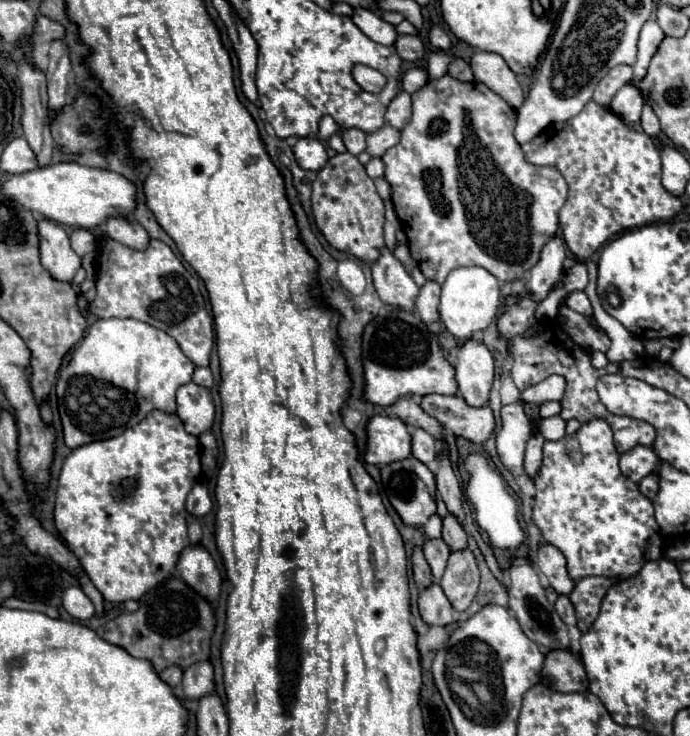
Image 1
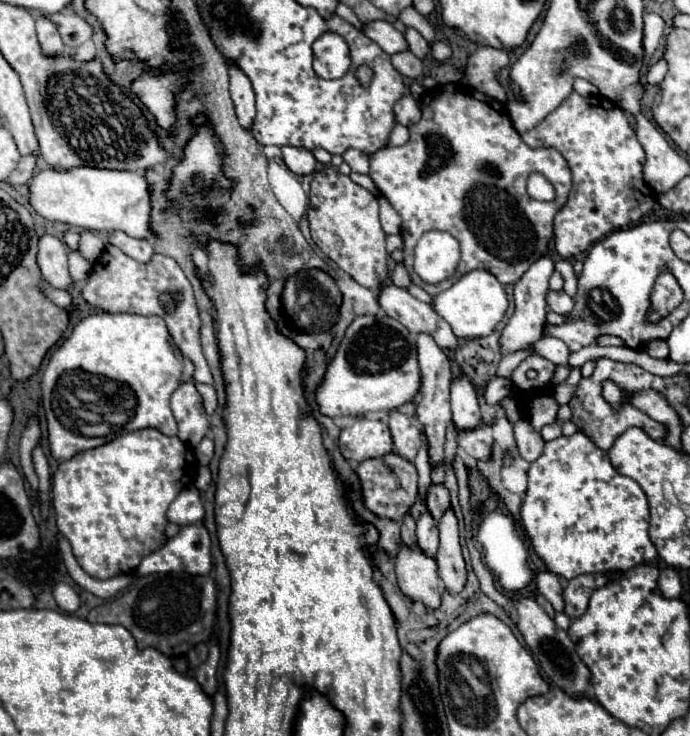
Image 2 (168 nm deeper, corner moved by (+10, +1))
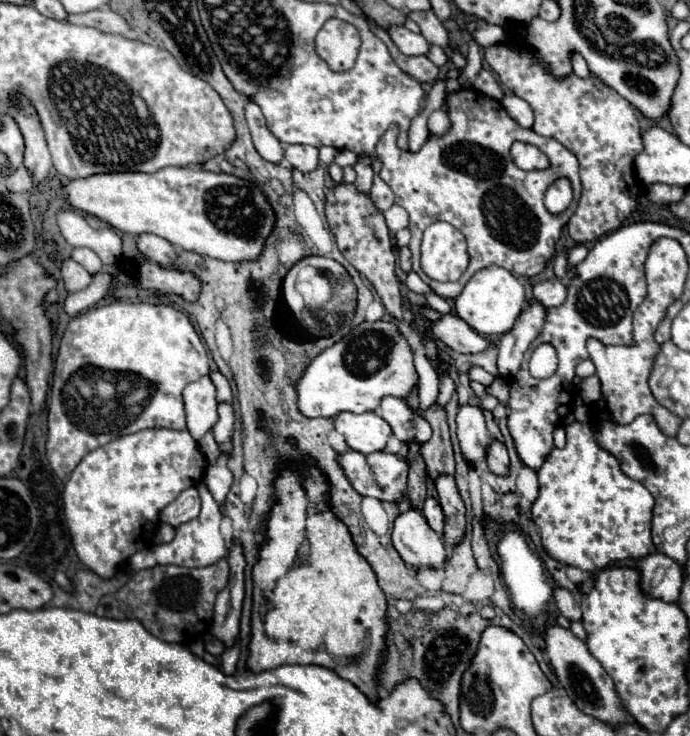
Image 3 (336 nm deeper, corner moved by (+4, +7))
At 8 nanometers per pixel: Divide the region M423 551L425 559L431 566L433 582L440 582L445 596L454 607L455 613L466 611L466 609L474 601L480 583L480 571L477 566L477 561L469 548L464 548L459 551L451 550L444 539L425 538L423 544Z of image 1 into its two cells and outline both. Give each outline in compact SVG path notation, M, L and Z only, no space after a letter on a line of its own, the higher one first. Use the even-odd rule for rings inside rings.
M425 538L423 551L425 559L431 566L433 582L440 582L452 551L451 548L447 546L447 543L442 538Z
M469 548L452 550L440 579L441 588L455 613L466 611L479 588L480 571L471 552Z

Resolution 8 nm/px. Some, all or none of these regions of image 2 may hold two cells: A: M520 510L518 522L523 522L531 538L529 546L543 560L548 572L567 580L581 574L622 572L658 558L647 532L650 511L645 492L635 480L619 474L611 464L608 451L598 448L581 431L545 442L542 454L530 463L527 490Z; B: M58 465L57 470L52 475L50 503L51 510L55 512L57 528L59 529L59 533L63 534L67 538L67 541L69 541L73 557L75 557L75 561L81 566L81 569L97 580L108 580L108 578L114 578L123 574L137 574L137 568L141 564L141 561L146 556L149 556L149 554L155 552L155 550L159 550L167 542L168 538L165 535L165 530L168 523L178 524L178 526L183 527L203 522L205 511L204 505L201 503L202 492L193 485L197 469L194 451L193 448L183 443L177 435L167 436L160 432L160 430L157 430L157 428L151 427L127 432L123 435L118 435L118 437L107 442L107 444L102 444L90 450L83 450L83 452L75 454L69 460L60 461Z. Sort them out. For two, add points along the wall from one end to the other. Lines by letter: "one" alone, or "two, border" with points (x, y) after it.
A: one
B: two, border (192, 484), (186, 486), (168, 505), (166, 518), (169, 522)

